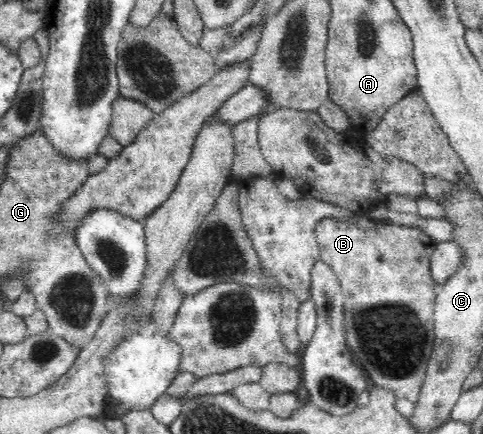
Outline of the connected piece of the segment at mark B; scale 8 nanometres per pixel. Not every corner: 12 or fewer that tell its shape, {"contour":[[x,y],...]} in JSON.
{"contour":[[322,218],[344,331],[376,386],[417,401],[435,344],[436,244]]}

